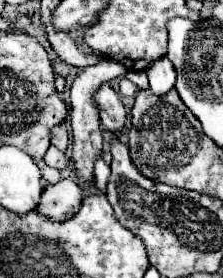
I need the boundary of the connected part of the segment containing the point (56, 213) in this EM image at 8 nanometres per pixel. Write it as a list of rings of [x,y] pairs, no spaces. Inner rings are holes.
[[[63,178],[53,186],[47,186],[37,212],[51,216],[53,220],[69,220],[81,208],[83,188],[75,178]]]

